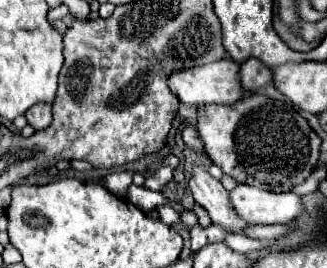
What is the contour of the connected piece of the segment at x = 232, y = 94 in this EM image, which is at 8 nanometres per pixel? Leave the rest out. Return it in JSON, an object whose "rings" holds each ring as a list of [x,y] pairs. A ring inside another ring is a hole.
{"rings":[[[229,57],[215,61],[215,63],[207,63],[201,67],[193,67],[193,69],[185,69],[179,73],[173,73],[169,77],[169,89],[175,91],[175,95],[187,103],[187,105],[195,105],[195,107],[203,107],[203,105],[233,105],[235,101],[245,97],[245,91],[241,87],[239,81],[239,65],[235,61],[231,61]]]}

